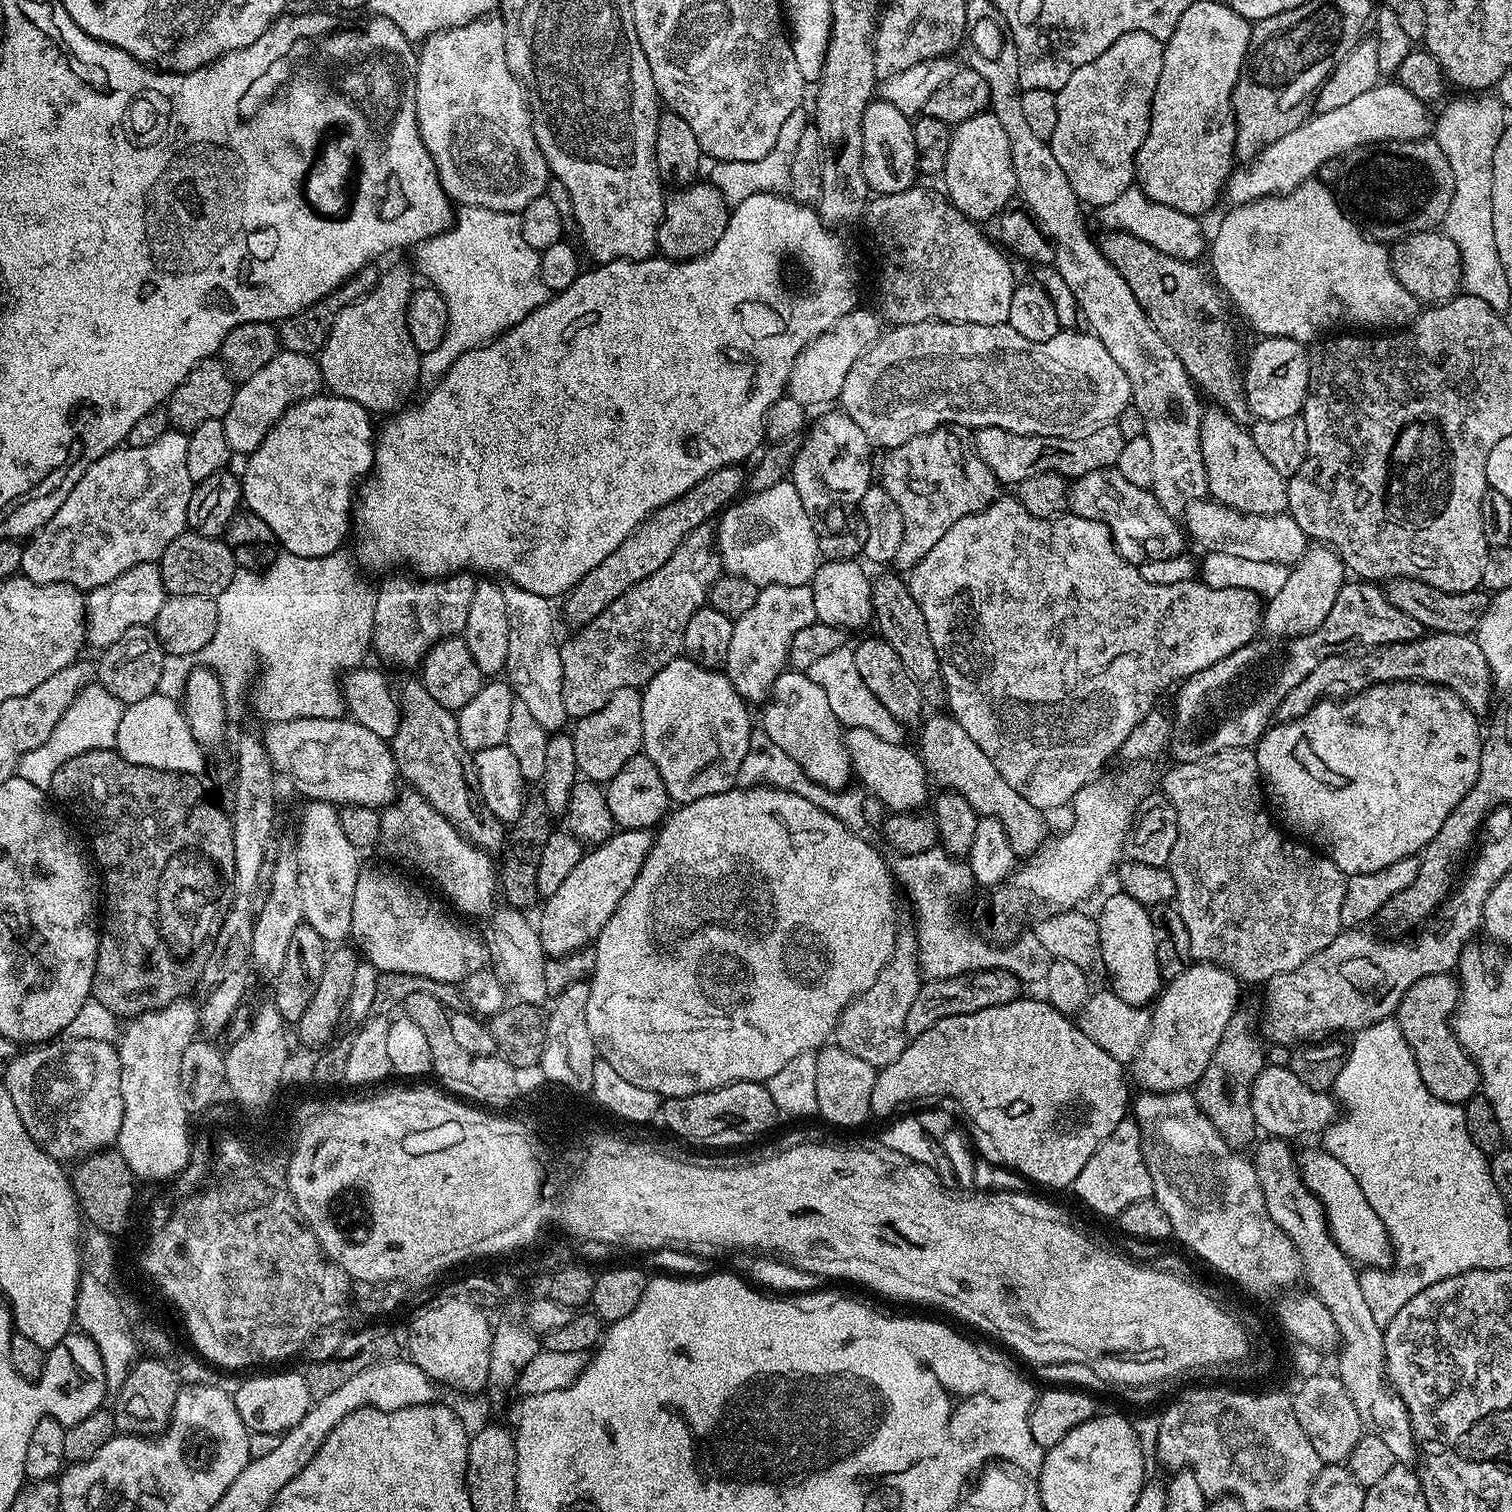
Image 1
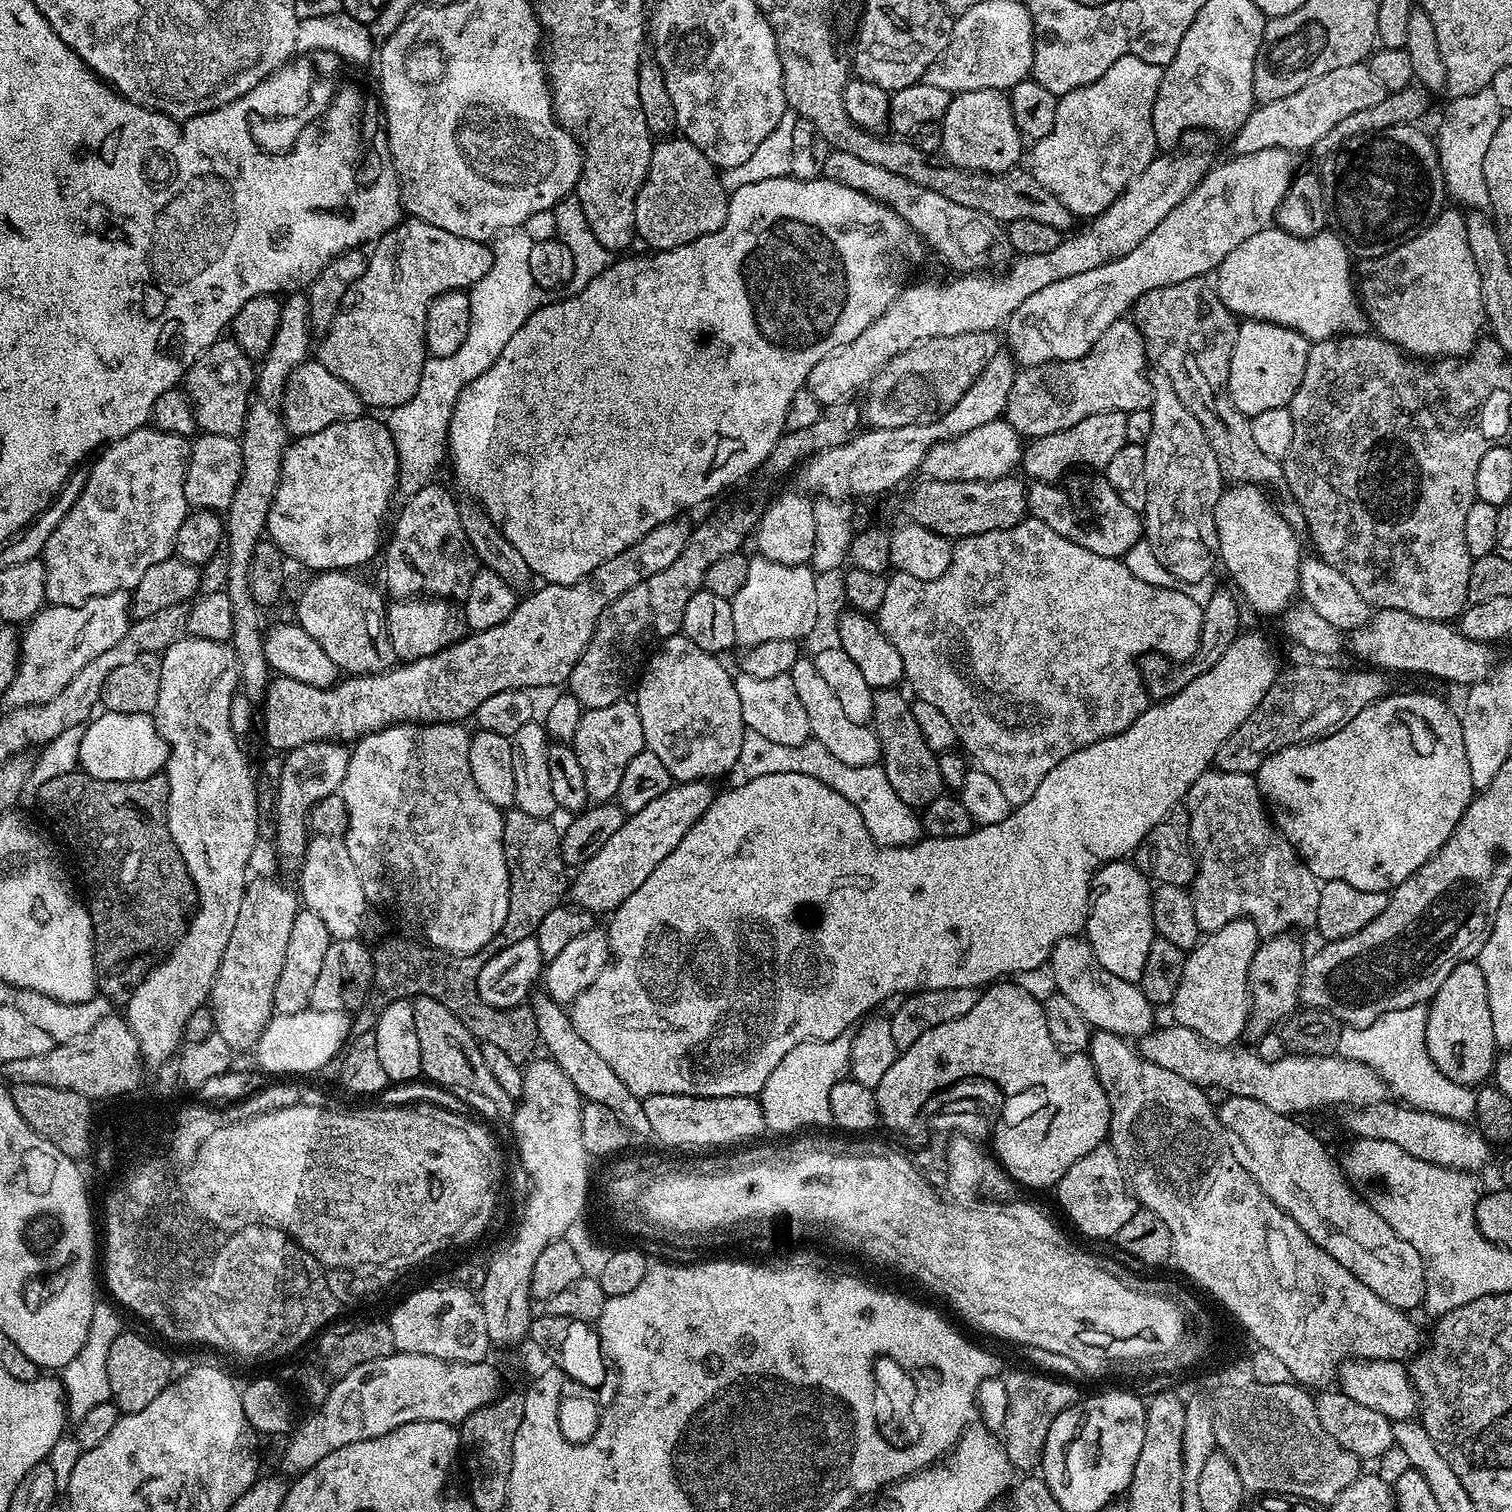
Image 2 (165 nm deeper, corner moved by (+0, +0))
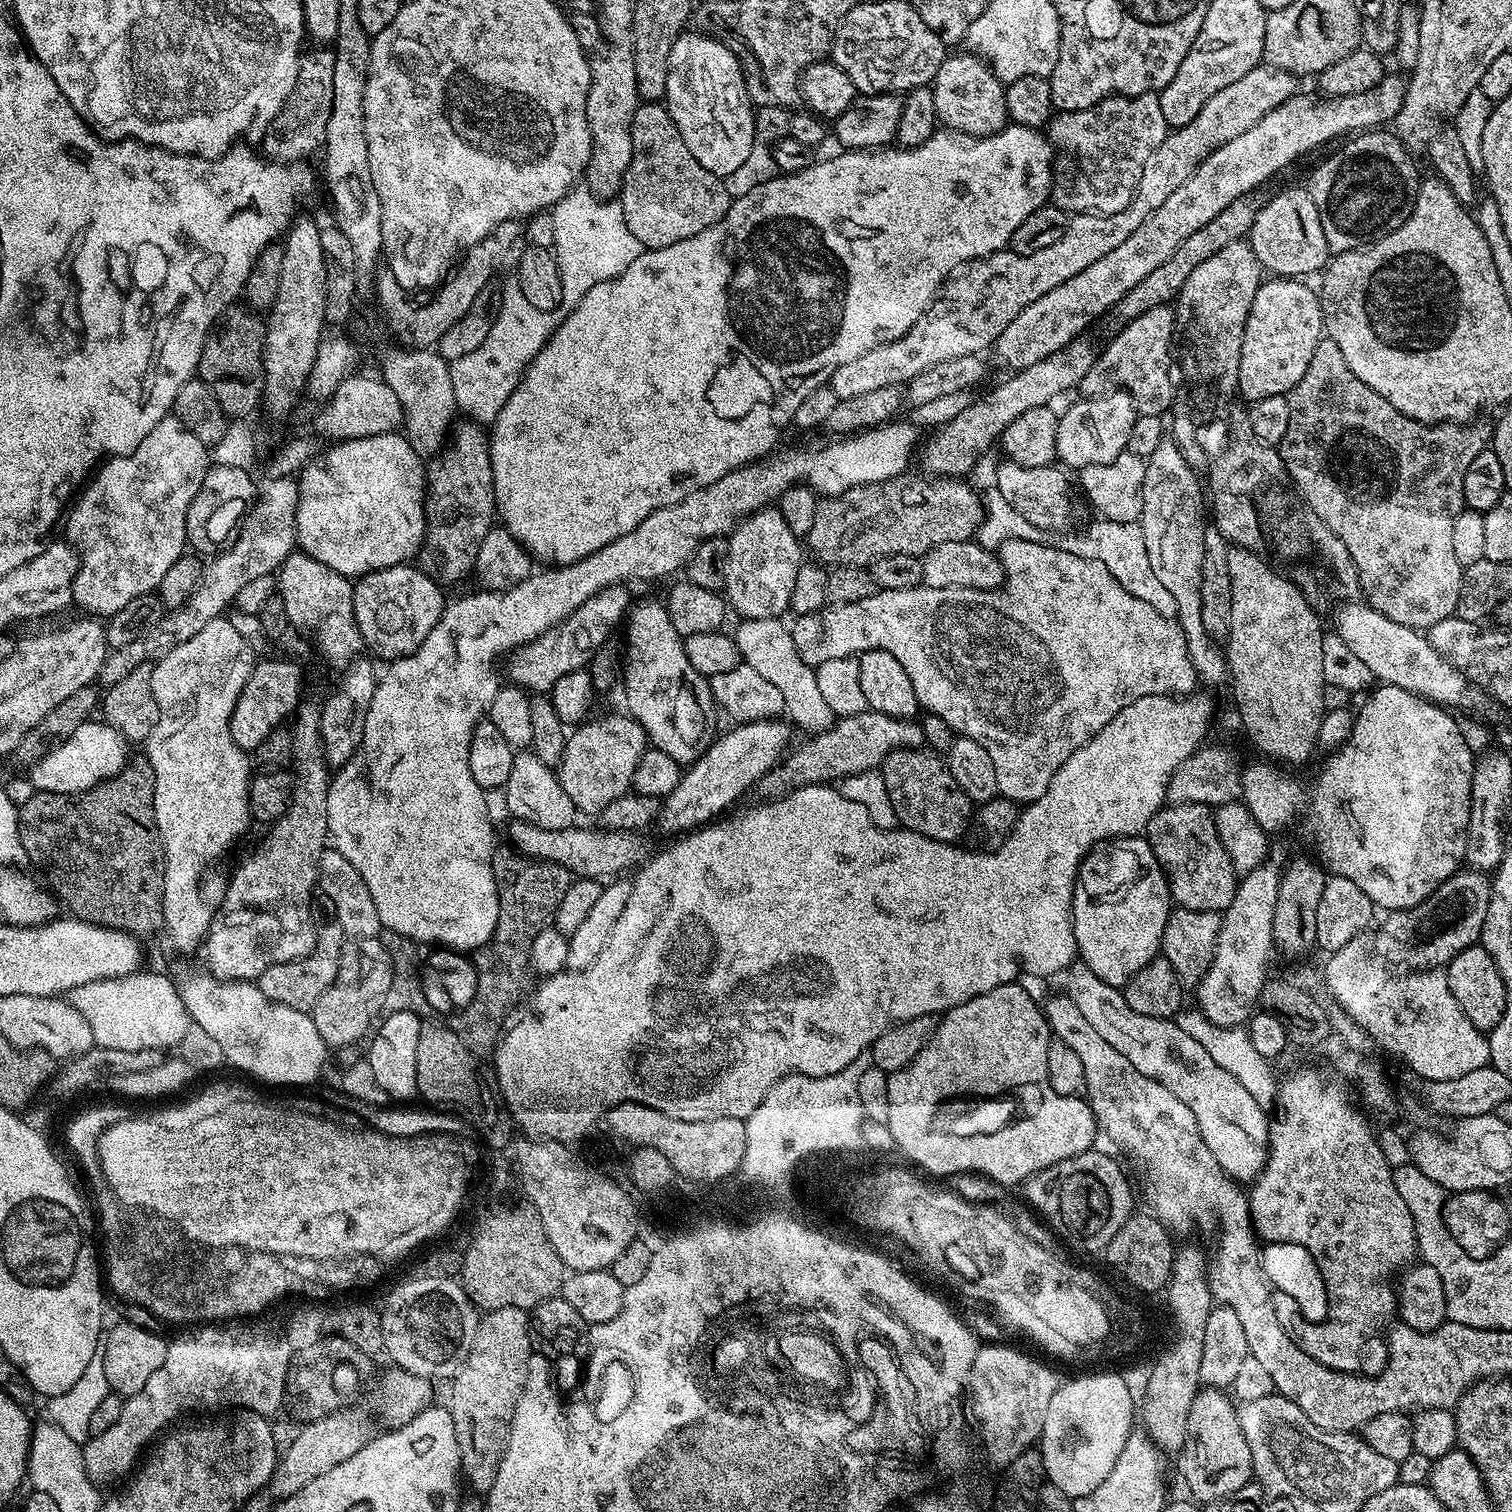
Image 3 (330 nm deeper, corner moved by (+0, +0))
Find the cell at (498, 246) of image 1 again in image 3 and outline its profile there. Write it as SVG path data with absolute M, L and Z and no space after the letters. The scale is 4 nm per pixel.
M505 283L499 305L492 316L490 334L486 334L482 346L463 358L451 361L450 382L454 382L457 409L463 414L465 412L468 418L496 417L502 406L506 406L506 398L510 398L512 391L520 384L528 363L540 353L542 346L546 346L561 319L559 311L543 312L530 306L519 283Z

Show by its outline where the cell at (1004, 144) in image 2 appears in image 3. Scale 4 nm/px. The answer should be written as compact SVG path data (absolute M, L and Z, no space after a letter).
M945 55L930 85L934 94L936 119L945 129L960 132L963 136L992 136L1007 128L1010 123L1004 97L1005 85L1001 84L1000 79L992 73L991 66L985 64L979 56L963 55Z

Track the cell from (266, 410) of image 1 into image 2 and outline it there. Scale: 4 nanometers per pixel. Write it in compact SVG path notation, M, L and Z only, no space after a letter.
M308 358L304 363L289 374L288 382L284 388L283 421L287 427L287 435L295 438L306 434L318 434L318 430L326 430L339 420L352 420L365 411L364 405L342 382L342 378L334 378L326 366L320 364L319 359Z

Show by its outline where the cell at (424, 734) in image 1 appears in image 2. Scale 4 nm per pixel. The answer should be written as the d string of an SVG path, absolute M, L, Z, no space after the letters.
M348 570L313 575L313 580L301 590L300 597L296 600L295 623L322 646L327 657L336 664L341 673L369 676L390 672L398 661L394 646L390 646L390 634L384 621L385 593L356 576L358 575Z

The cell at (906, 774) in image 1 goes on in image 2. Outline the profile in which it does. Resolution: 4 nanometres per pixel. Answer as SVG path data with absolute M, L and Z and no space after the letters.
M801 658L794 662L790 673L794 682L794 690L798 690L798 698L806 709L806 718L810 721L811 739L816 740L834 758L846 762L846 766L870 766L880 759L880 739L868 724L853 722L851 718L842 711L838 702L838 694L830 687L830 682L818 674L818 666L815 659Z

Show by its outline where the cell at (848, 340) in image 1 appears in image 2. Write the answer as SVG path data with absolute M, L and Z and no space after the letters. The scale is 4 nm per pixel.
M1197 130L1188 133L1186 140L1196 145L1193 148L1181 147L1171 154L1156 155L1150 166L1146 166L1146 170L1142 170L1130 186L1126 186L1126 190L1106 211L1087 221L1088 228L1065 235L1060 244L1050 250L1050 254L1013 259L1008 272L1001 276L956 274L952 276L953 280L940 285L909 283L882 314L882 318L870 322L870 326L866 326L854 342L826 354L826 358L810 370L806 385L810 394L814 394L822 406L852 400L856 391L859 393L867 389L872 377L887 360L893 360L898 353L910 350L915 344L954 334L995 333L996 327L1000 328L1012 312L1018 310L1026 298L1030 298L1030 294L1038 294L1038 290L1050 286L1050 282L1058 282L1074 274L1086 274L1086 270L1094 270L1130 254L1130 250L1134 250L1134 246L1138 246L1138 242L1142 242L1142 238L1146 238L1146 234L1150 234L1150 230L1154 230L1154 226L1158 226L1158 222L1162 222L1162 218L1166 218L1166 214L1170 214L1170 210L1174 210L1174 206L1178 206L1213 167L1214 159L1208 153L1213 137Z

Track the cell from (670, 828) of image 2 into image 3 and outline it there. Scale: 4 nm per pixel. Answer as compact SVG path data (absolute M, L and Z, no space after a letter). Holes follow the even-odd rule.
M783 719L755 720L749 724L732 726L725 736L709 743L681 775L678 786L663 797L658 828L664 832L684 834L715 821L739 796L755 789L770 769L785 755L789 725ZM784 724L785 725L784 725ZM709 747L709 748L708 748ZM708 748L708 749L707 749ZM717 815L717 816L716 816Z

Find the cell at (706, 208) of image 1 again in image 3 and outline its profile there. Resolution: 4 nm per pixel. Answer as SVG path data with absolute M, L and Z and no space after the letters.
M641 102L636 105L630 138L632 161L624 175L618 203L622 206L626 226L630 226L630 234L634 234L645 249L674 246L674 242L682 242L682 238L694 238L694 234L702 234L702 230L714 227L727 214L730 197L724 189L723 179L710 174L710 170L690 154L690 146L682 142L682 134L678 134L678 126L674 126L674 118L670 118L663 103Z

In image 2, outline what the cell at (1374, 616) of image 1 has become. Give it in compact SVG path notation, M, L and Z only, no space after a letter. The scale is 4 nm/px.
M1382 608L1373 611L1368 617L1368 623L1361 628L1356 628L1346 640L1347 647L1352 647L1352 652L1360 660L1365 660L1365 665L1385 673L1392 672L1418 672L1434 676L1438 680L1449 680L1452 684L1464 684L1471 686L1478 681L1486 679L1493 667L1493 649L1486 644L1479 644L1460 633L1455 623L1443 620L1427 620L1426 618L1414 618L1414 614L1406 614L1406 610L1394 610Z

